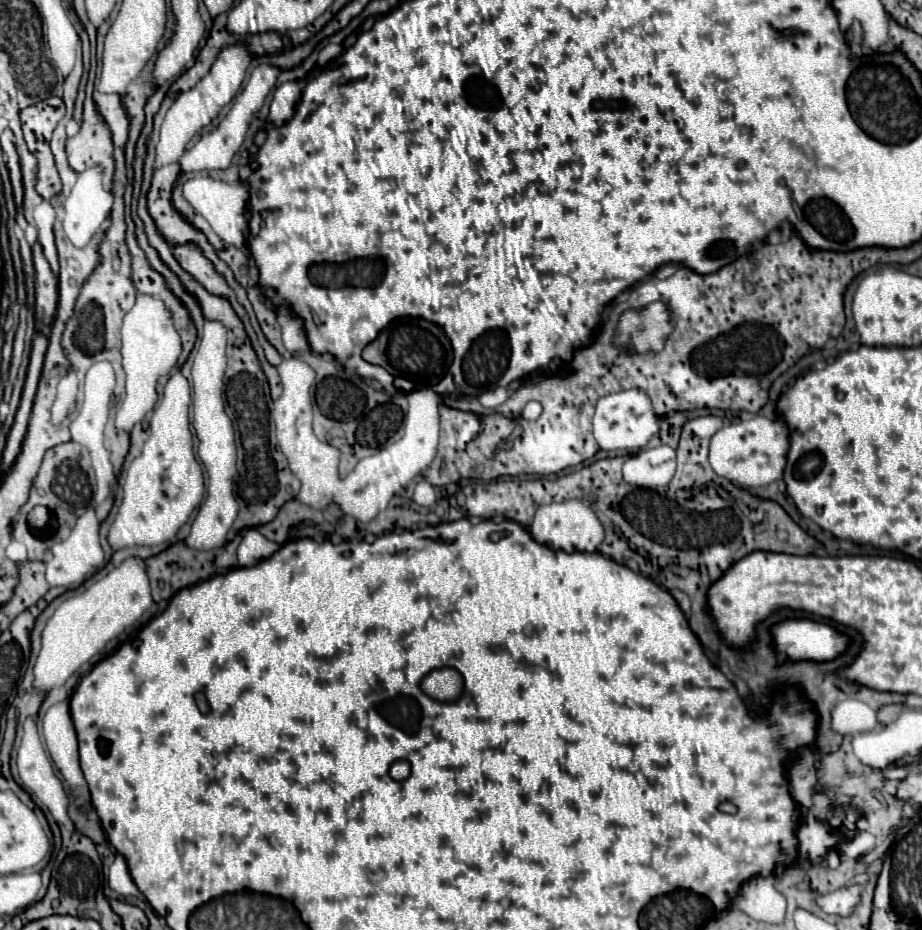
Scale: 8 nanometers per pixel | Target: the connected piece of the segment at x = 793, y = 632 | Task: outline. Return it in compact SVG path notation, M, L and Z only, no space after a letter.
M807 618L781 622L781 624L773 626L773 634L775 634L777 650L787 652L787 656L791 660L817 660L817 662L833 660L847 648L847 638L843 634L839 634L835 628L831 628L823 622L815 622L815 620L807 620Z

